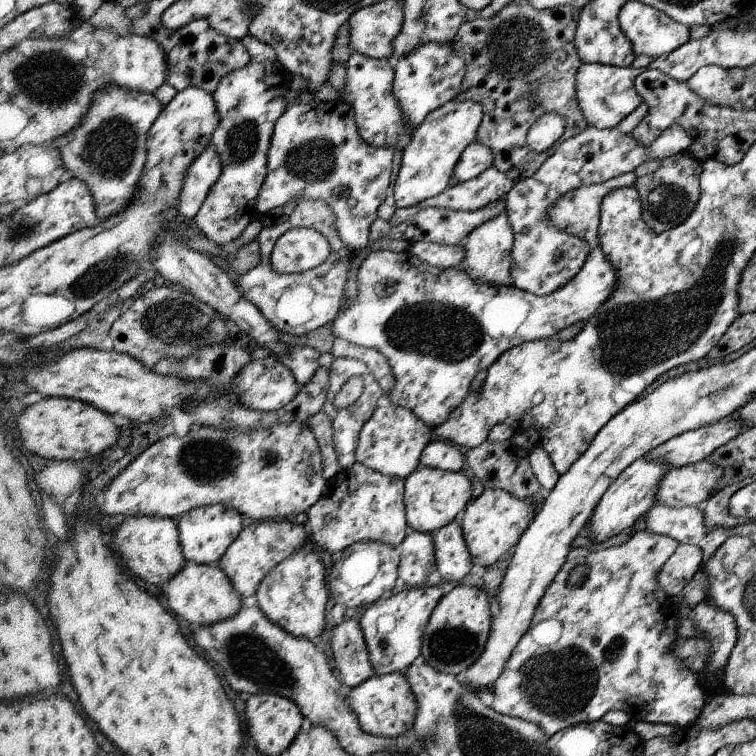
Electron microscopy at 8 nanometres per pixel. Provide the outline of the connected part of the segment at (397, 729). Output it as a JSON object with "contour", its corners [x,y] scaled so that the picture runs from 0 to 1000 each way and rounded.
{"contour":[[[533,889],[497,893],[468,909],[460,923],[478,963],[489,971],[513,976],[532,975],[534,968],[544,967],[549,960],[554,931]]]}

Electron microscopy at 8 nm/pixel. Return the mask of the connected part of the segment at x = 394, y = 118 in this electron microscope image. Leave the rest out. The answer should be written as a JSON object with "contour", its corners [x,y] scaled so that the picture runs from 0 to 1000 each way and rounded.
{"contour":[[[466,67],[458,91],[458,120],[451,132],[466,138],[468,160],[476,181],[493,194],[525,194],[534,198],[546,185],[553,165],[536,160],[530,138],[520,123],[522,93],[519,79],[496,78]]]}

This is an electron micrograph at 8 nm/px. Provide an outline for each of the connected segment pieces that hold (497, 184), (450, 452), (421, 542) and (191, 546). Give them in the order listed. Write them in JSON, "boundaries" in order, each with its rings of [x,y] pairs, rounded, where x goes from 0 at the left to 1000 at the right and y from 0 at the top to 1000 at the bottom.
{"boundaries":[[[[652,217],[632,234],[616,241],[598,242],[586,255],[550,272],[558,276],[574,272],[593,274],[602,279],[624,279],[667,263],[681,242]]],[[[575,579],[560,595],[554,616],[601,624],[614,616],[614,603],[603,590]]],[[[542,701],[540,712],[528,725],[532,728],[532,746],[528,761],[538,778],[561,772],[569,759],[579,753],[575,739],[575,716],[569,705]]],[[[280,668],[257,673],[238,687],[237,694],[247,741],[276,747],[290,745],[302,725],[313,714],[320,701],[320,683],[303,669]]]]}

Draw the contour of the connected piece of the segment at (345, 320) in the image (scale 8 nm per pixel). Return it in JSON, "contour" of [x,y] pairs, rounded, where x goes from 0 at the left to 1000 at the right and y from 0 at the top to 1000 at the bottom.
{"contour":[[[836,228],[798,242],[771,246],[746,255],[729,272],[726,292],[737,303],[772,316],[783,325],[783,336],[767,362],[751,372],[743,382],[726,390],[708,390],[680,378],[648,378],[631,374],[611,356],[587,356],[562,348],[552,336],[545,336],[542,327],[536,331],[492,331],[480,343],[474,357],[474,392],[466,397],[463,406],[439,423],[440,440],[444,446],[460,448],[471,456],[508,467],[522,493],[522,509],[515,516],[512,533],[542,541],[567,565],[578,565],[611,536],[622,516],[624,500],[635,489],[648,488],[656,474],[694,452],[728,448],[741,435],[761,426],[776,425],[788,415],[804,393],[808,394],[817,364],[792,325],[794,282],[798,265],[808,251],[836,247],[841,238],[844,235]]]}

